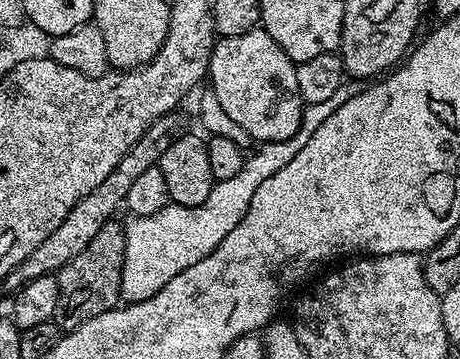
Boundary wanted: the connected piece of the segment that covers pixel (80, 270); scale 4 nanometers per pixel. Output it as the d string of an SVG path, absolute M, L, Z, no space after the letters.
M115 219L104 223L98 234L56 274L60 287L60 299L56 299L56 311L53 322L63 331L80 327L80 323L88 323L88 319L96 319L96 315L104 315L104 311L115 308L122 296L122 252L126 246L126 230L121 220Z

